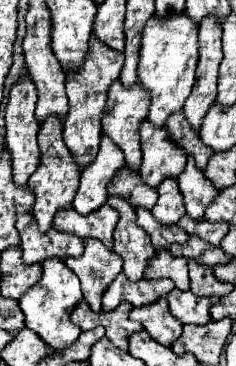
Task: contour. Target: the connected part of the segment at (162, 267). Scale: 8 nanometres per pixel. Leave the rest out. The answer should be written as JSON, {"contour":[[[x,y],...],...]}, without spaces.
{"contour":[[[157,250],[145,268],[145,278],[171,278],[179,290],[189,290],[189,274],[187,260],[183,256],[173,256],[169,250]]]}

